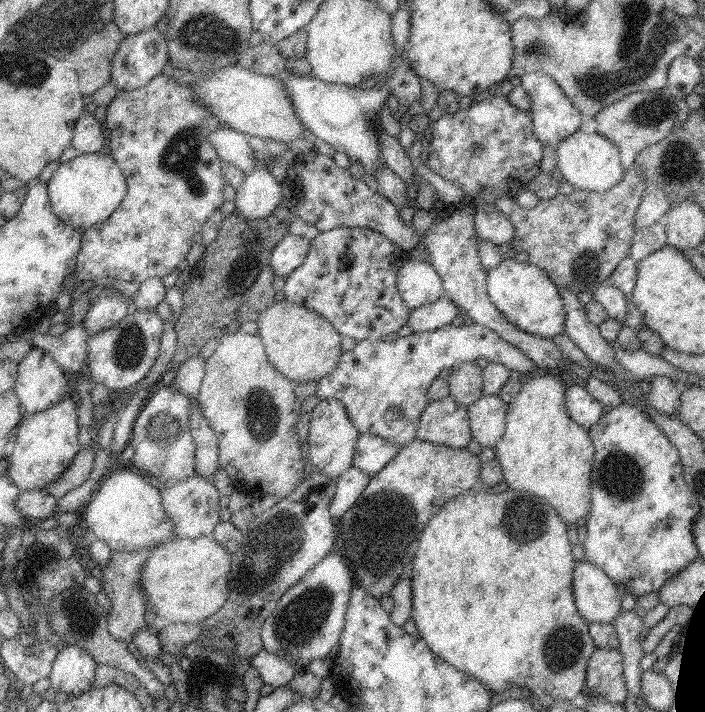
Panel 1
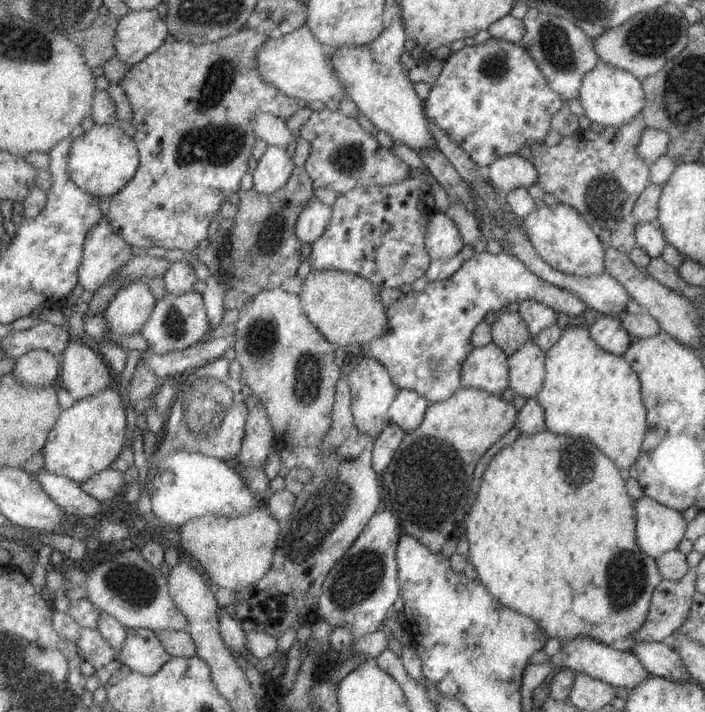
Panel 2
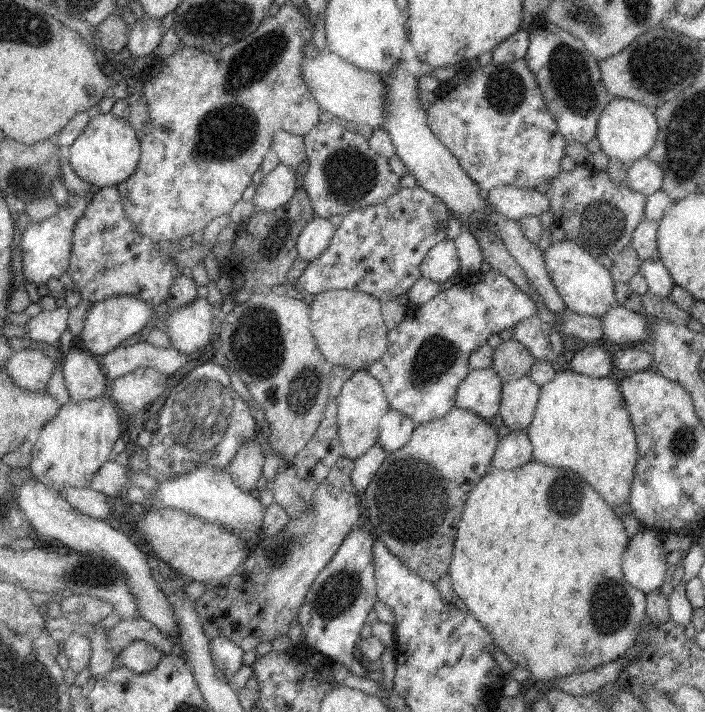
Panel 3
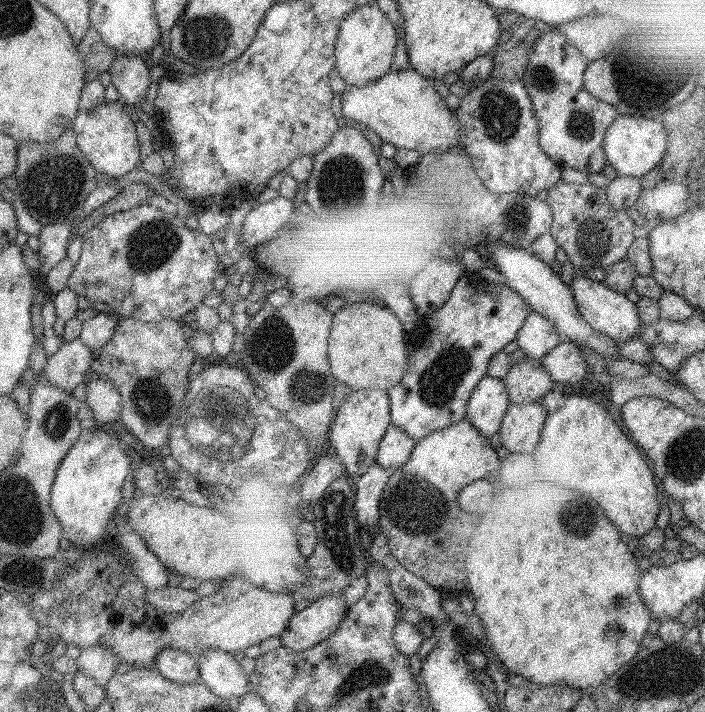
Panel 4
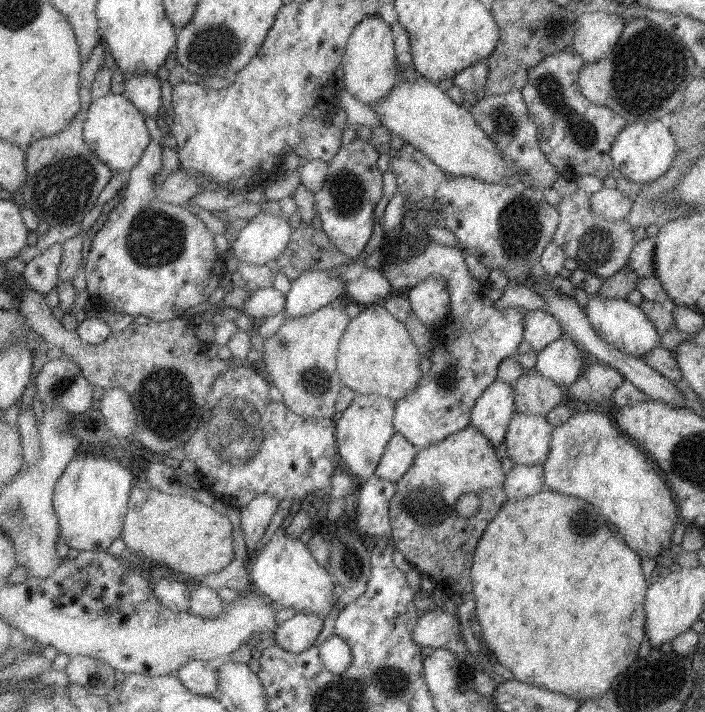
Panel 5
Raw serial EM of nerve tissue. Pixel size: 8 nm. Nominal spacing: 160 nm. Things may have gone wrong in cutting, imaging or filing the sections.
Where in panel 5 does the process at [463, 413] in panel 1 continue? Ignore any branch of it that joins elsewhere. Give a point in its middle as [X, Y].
[493, 411]

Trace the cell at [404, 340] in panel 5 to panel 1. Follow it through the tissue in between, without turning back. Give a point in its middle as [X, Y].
[303, 346]

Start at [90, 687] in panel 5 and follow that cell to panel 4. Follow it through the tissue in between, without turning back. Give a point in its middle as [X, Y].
[98, 663]

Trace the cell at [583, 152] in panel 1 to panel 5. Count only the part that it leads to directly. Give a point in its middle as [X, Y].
[642, 152]

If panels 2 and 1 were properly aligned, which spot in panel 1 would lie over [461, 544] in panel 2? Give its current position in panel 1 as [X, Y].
[404, 602]

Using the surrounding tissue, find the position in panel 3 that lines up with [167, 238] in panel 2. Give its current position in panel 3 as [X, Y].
[169, 236]

